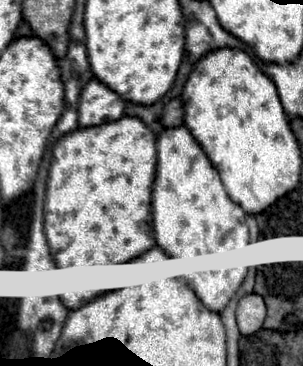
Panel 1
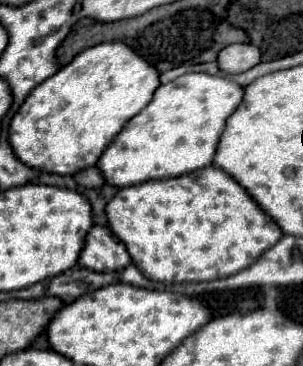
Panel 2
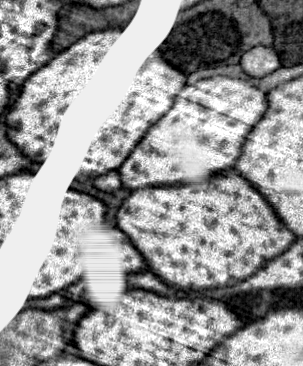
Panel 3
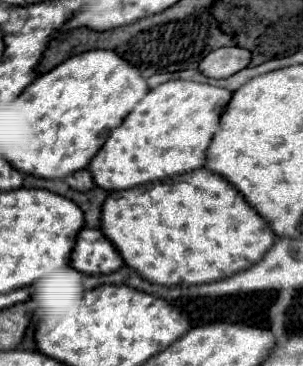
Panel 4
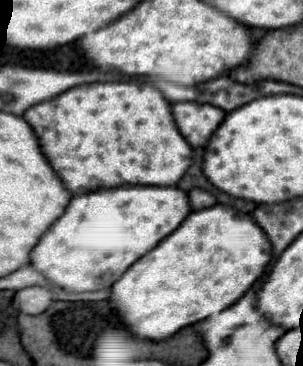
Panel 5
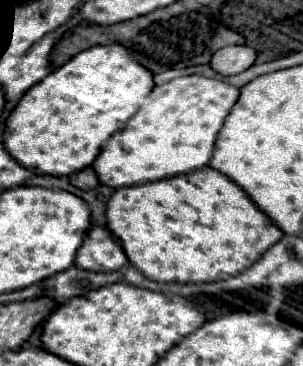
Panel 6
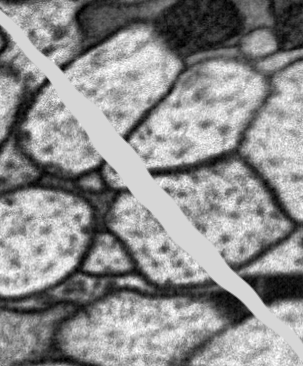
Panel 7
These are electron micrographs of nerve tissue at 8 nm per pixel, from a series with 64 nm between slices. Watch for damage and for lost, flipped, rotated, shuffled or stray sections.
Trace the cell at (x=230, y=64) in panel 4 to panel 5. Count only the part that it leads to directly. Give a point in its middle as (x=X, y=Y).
(x=32, y=301)

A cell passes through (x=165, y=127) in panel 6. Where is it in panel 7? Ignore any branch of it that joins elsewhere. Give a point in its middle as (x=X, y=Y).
(x=212, y=104)

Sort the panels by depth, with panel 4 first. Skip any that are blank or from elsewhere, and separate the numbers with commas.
4, 6, 2, 1, 3, 7, 5

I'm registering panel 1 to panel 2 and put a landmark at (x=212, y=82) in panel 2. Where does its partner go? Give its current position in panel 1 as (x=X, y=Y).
(x=233, y=277)

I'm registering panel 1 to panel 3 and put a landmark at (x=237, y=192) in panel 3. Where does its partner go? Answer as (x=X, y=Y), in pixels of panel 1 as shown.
(x=130, y=244)

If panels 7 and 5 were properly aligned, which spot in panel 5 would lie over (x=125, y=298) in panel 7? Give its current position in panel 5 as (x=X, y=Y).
(x=188, y=77)

